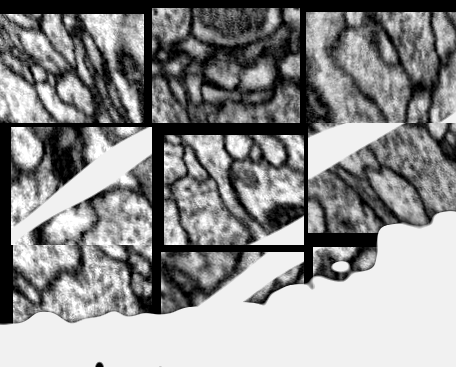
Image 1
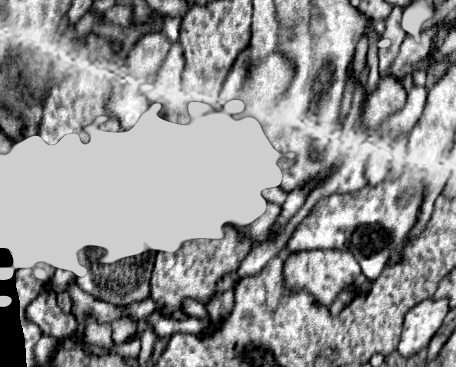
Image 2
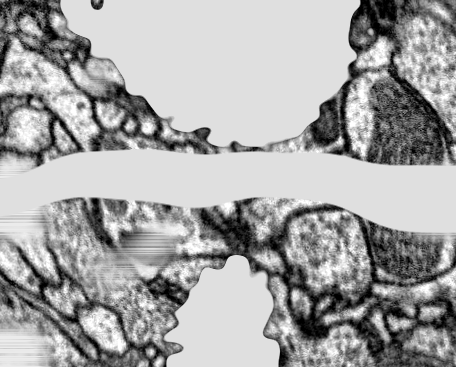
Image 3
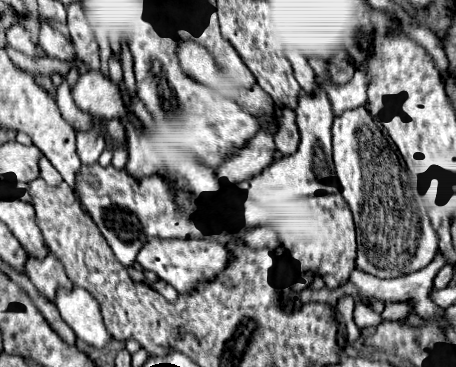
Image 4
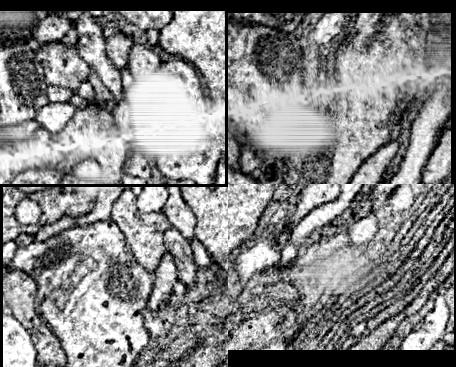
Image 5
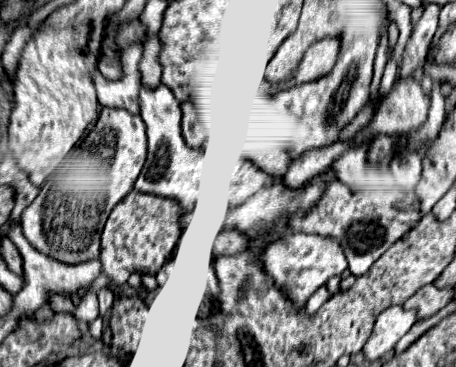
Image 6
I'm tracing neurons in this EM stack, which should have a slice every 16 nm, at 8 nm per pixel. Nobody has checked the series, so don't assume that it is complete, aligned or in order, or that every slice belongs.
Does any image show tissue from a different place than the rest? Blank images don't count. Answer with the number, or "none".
5

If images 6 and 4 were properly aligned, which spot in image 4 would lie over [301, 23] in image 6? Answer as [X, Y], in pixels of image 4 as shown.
[215, 27]

